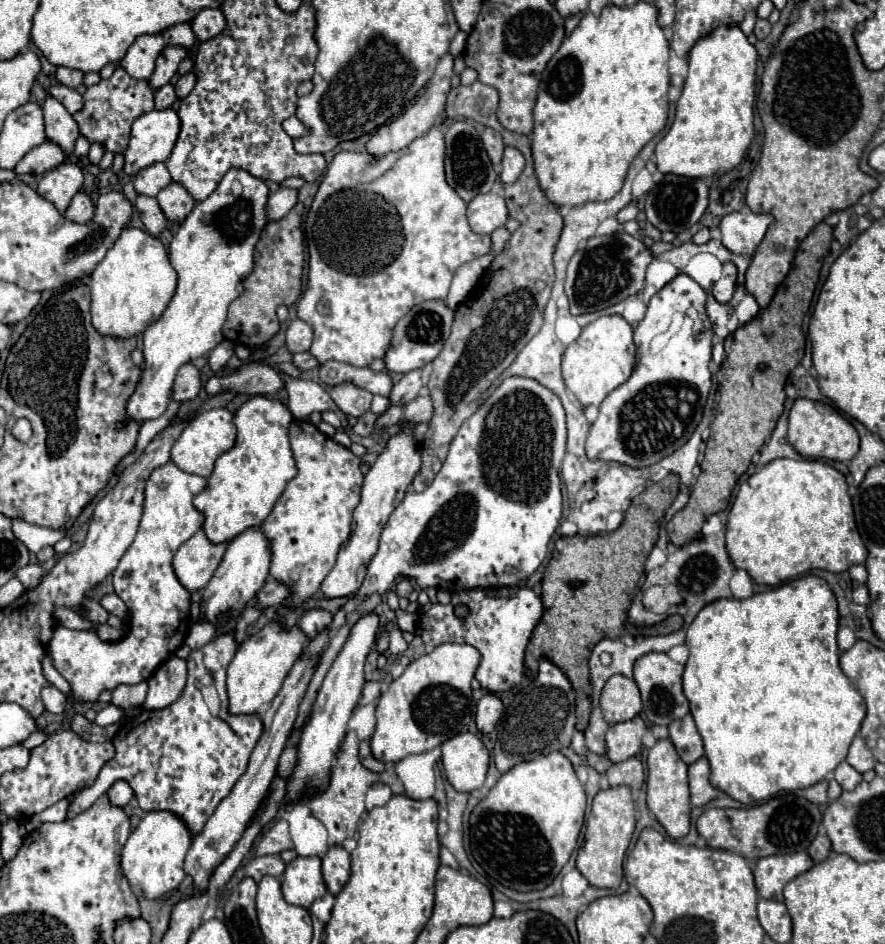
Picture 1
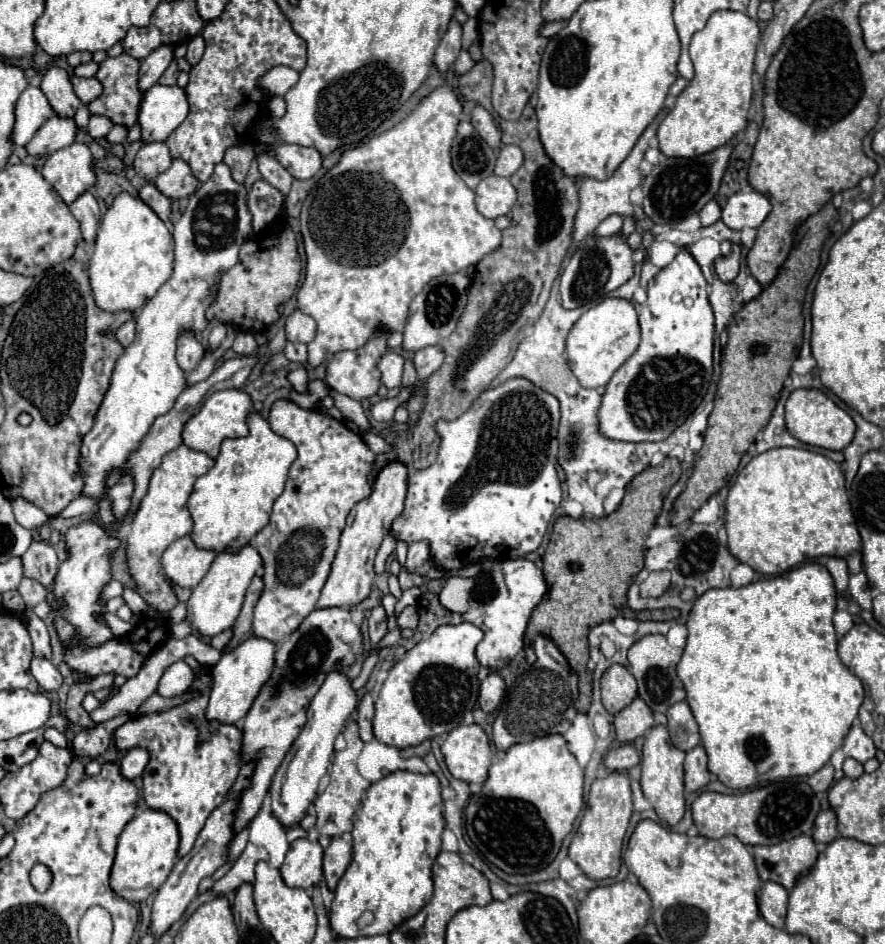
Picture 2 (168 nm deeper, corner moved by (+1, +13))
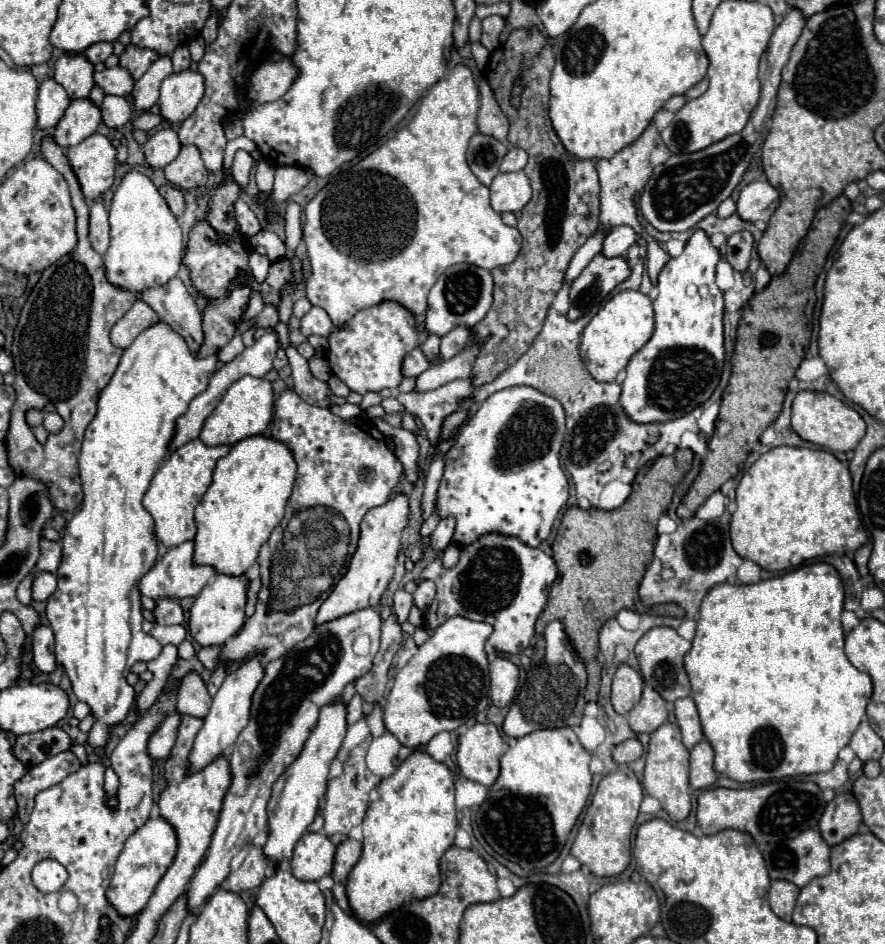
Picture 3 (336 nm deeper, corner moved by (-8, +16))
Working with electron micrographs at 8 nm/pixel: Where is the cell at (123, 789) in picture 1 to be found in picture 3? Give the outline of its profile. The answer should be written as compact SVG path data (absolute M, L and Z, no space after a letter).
M172 712L164 718L162 726L152 734L150 742L148 742L148 752L152 758L166 758L176 742L176 730L180 726L180 712Z

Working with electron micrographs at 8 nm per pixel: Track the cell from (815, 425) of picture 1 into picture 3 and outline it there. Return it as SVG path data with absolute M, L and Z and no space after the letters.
M809 390L798 392L792 402L792 428L802 440L820 444L832 452L854 450L866 432L866 424L854 408L846 406L842 400L830 396L828 392Z

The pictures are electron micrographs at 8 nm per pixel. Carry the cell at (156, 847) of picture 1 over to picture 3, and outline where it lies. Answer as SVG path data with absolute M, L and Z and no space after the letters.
M150 818L140 830L136 830L136 834L132 834L126 840L124 850L116 860L116 872L106 892L106 900L116 908L120 916L134 918L136 914L140 914L140 910L146 906L148 898L152 896L156 884L172 864L176 846L178 846L176 832L164 818Z

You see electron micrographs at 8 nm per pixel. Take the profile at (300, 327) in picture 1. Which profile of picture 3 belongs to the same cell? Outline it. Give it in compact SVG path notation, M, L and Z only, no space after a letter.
M314 306L304 318L302 318L302 334L304 336L312 336L312 334L318 334L318 336L328 336L332 332L334 324L330 320L330 316L326 314L326 310Z

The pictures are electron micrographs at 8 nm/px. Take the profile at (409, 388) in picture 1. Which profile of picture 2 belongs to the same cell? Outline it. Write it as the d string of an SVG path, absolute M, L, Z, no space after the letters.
M425 347L425 349L415 351L413 365L415 365L419 381L425 381L433 371L437 371L443 363L443 357L445 355L443 355L441 347Z

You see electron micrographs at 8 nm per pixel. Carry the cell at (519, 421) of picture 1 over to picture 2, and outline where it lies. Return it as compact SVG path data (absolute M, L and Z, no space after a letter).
M513 377L509 379L507 383L501 383L499 387L493 387L493 389L485 389L481 395L479 395L479 401L475 399L473 405L455 421L439 421L437 423L437 433L441 435L441 447L439 447L439 455L437 455L437 461L423 469L423 471L417 471L413 475L409 475L409 489L407 489L407 499L405 499L405 509L403 513L391 523L391 535L397 539L397 541L403 541L407 545L415 543L415 541L423 541L427 539L431 543L431 559L429 559L429 565L431 567L437 567L437 569L443 569L443 571L457 571L459 567L467 567L467 563L475 563L483 557L489 557L489 559L517 559L517 557L527 557L529 553L533 553L541 541L543 541L543 535L549 527L549 521L555 513L555 509L559 507L561 503L561 483L559 483L559 477L557 477L557 469L555 469L555 459L557 459L557 427L559 427L559 401L543 391L541 387L535 387L535 383L531 383L529 379L523 379L523 377Z

